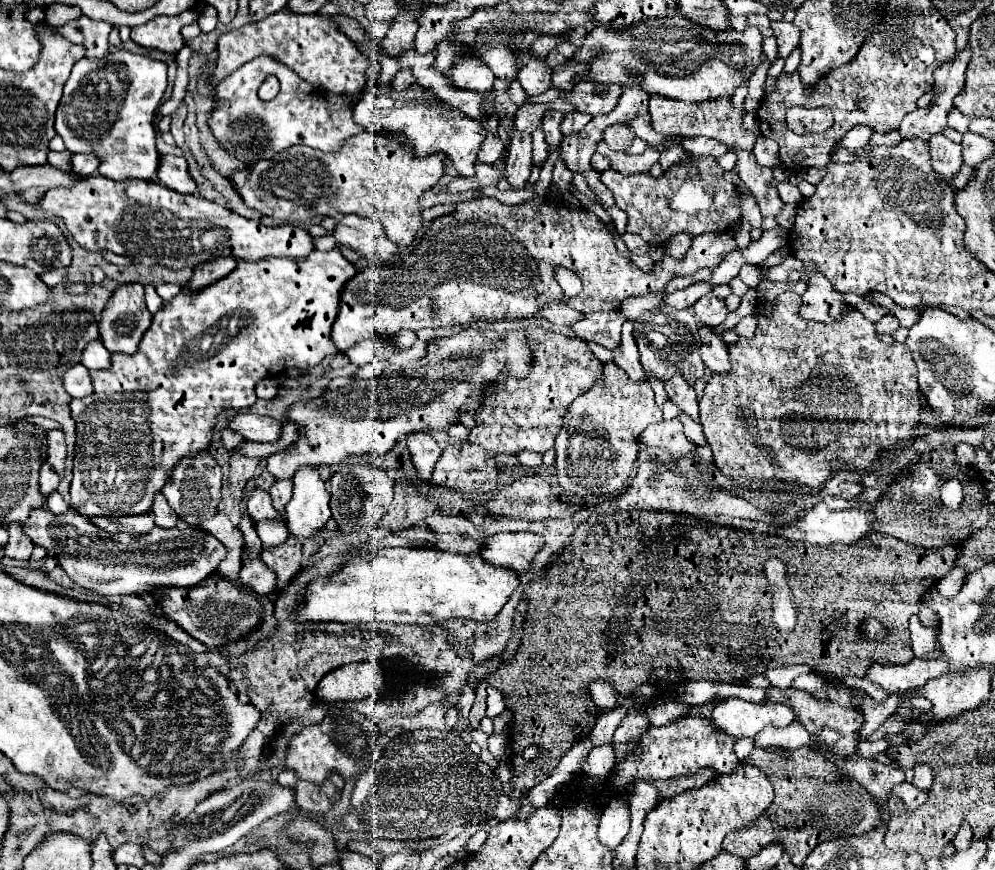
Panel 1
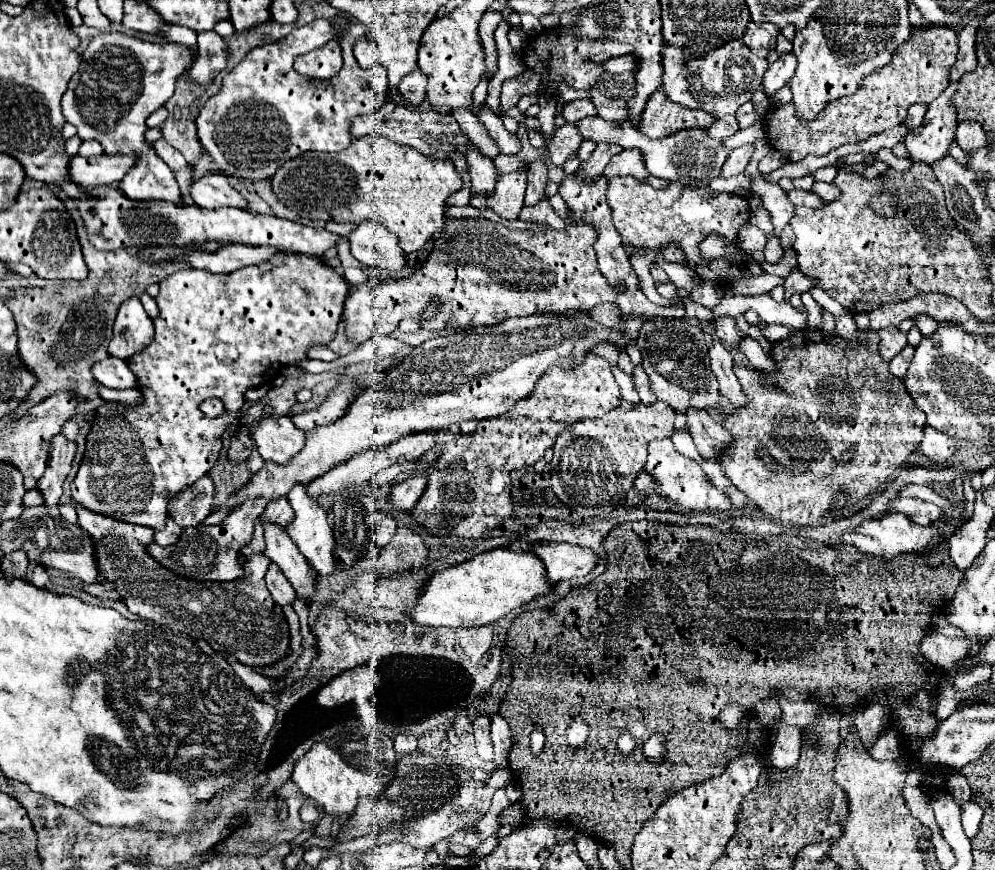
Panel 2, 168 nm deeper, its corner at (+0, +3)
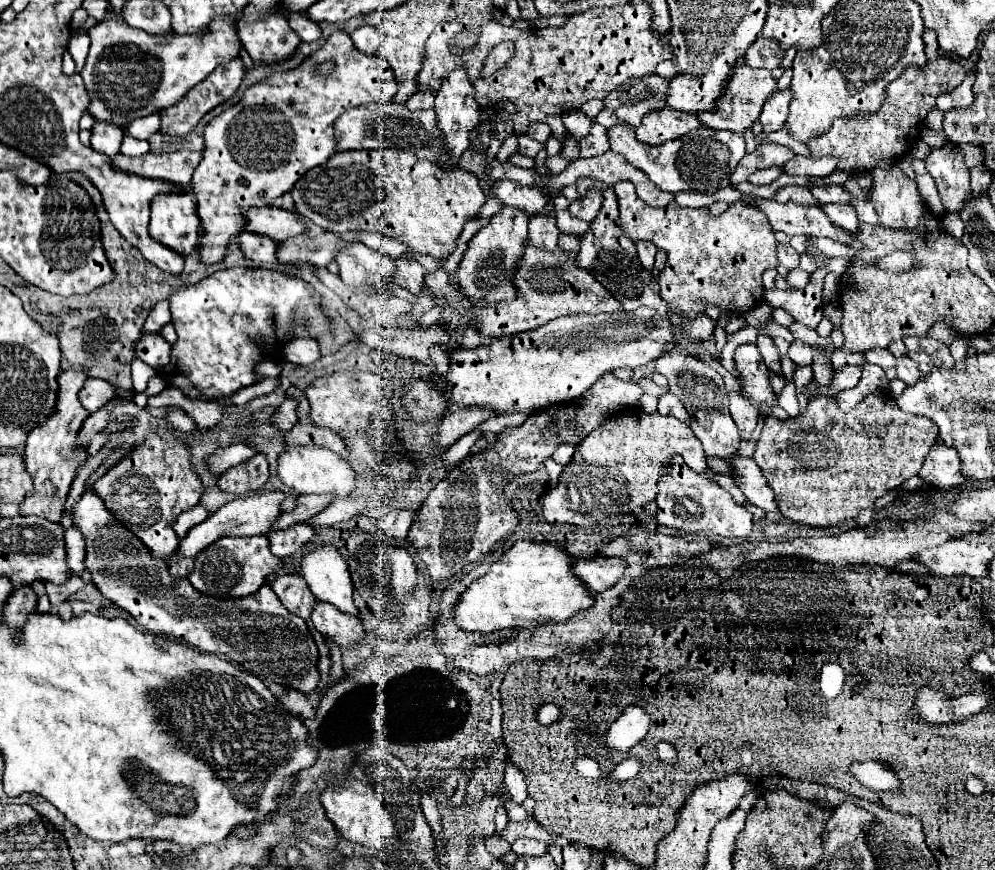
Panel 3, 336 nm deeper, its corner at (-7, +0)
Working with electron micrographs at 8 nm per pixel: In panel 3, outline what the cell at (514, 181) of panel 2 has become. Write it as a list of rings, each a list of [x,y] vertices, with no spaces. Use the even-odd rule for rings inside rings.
[[[502,206],[502,210],[488,218],[488,224],[478,230],[478,234],[470,240],[468,250],[458,268],[458,284],[470,300],[480,300],[478,304],[496,304],[502,300],[512,300],[516,290],[512,286],[512,274],[516,262],[520,260],[528,234],[528,214],[520,208]]]

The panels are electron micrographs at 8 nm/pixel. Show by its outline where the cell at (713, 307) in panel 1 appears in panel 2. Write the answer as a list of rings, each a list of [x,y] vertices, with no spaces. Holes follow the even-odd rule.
[[[729,317],[717,319],[717,321],[715,321],[715,329],[717,329],[717,331],[715,331],[717,337],[719,337],[727,347],[739,349],[741,339],[745,337],[745,333],[741,333],[741,331],[737,329],[737,325],[735,325],[733,319],[729,319]]]

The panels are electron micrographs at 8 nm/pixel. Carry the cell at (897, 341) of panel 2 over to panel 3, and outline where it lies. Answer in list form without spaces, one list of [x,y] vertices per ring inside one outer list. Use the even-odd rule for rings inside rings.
[[[908,354],[896,356],[896,372],[898,372],[898,378],[904,380],[908,386],[914,384],[914,380],[918,380],[918,376],[922,376],[922,372],[920,372],[918,366],[910,360]]]

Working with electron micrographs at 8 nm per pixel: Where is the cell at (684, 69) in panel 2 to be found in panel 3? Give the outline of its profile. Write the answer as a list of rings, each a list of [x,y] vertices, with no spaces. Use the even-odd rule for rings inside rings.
[[[744,56],[736,60],[732,68],[732,76],[724,84],[722,96],[716,100],[716,112],[698,112],[696,116],[702,120],[704,126],[714,130],[730,130],[730,132],[744,132],[748,126],[754,124],[754,120],[760,116],[762,104],[766,98],[776,90],[776,80],[768,70],[758,70],[746,64]]]

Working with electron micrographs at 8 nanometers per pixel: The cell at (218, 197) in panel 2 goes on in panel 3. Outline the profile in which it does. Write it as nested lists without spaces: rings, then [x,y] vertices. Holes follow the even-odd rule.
[[[252,206],[244,212],[246,230],[258,232],[264,236],[270,236],[272,240],[288,240],[304,232],[304,224],[288,210],[284,208],[272,208],[272,206]]]

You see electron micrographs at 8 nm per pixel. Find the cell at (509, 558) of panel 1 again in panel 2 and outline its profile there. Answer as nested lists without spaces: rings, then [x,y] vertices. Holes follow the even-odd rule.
[[[543,541],[533,547],[533,553],[543,559],[551,583],[585,577],[599,563],[599,557],[591,549],[583,549],[569,543]]]

